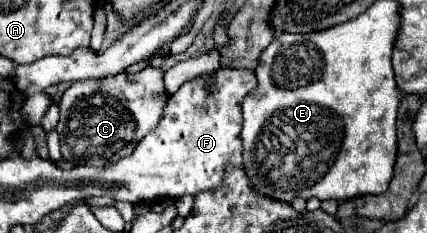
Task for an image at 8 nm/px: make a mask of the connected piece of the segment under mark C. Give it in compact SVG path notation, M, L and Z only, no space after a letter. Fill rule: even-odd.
M145 67L139 73L73 83L59 101L61 119L57 133L61 137L63 159L73 165L101 167L127 157L147 133L157 129L167 101L163 71L153 67Z

